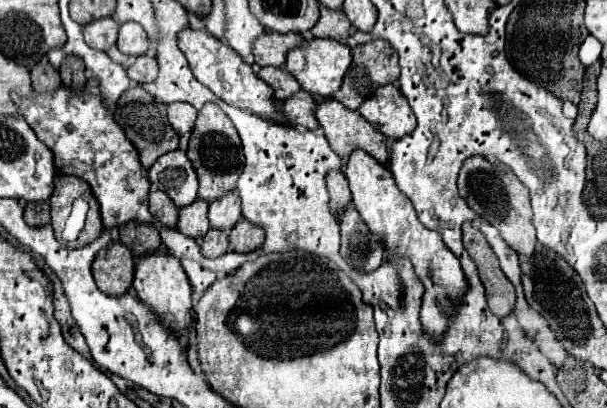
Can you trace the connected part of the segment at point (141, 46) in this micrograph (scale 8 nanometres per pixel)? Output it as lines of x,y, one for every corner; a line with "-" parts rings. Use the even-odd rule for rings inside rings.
124,23
120,27
120,35
118,35
118,49
130,57
138,57
144,55
150,47
150,39
146,35
146,31
136,25
136,23

